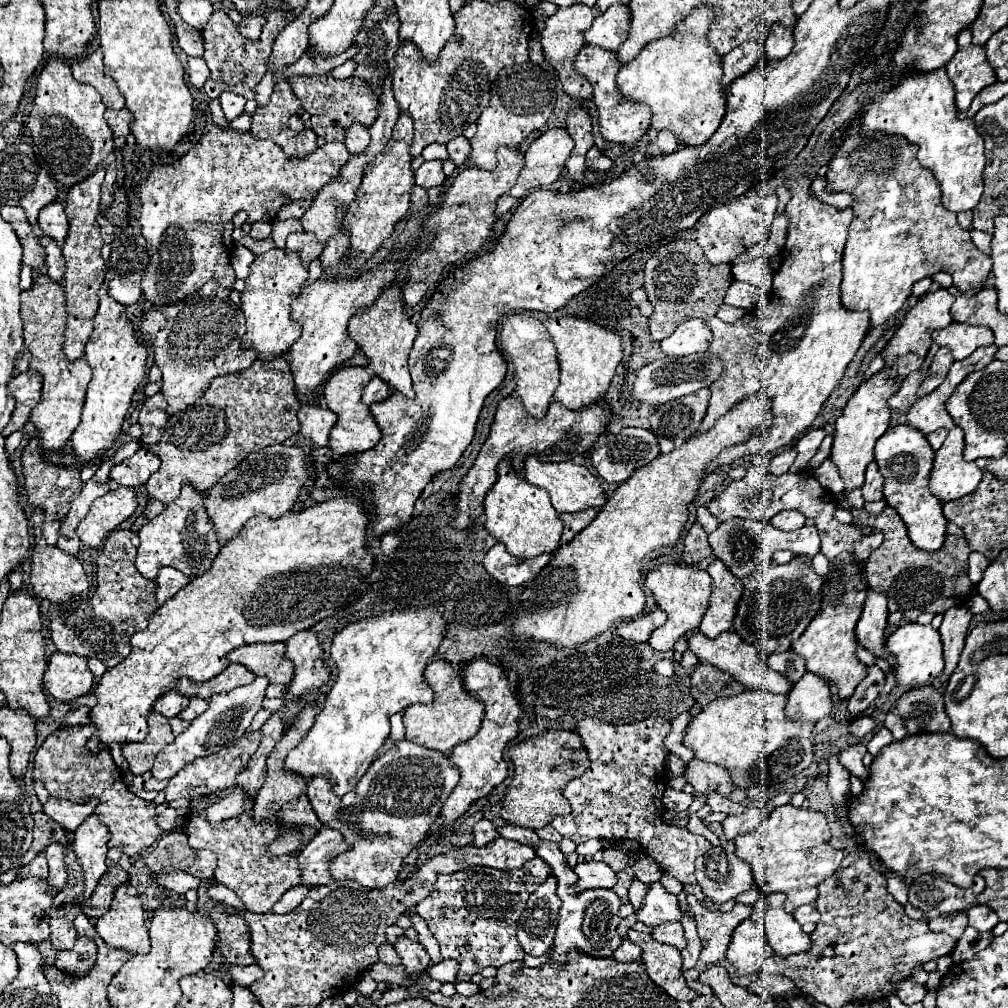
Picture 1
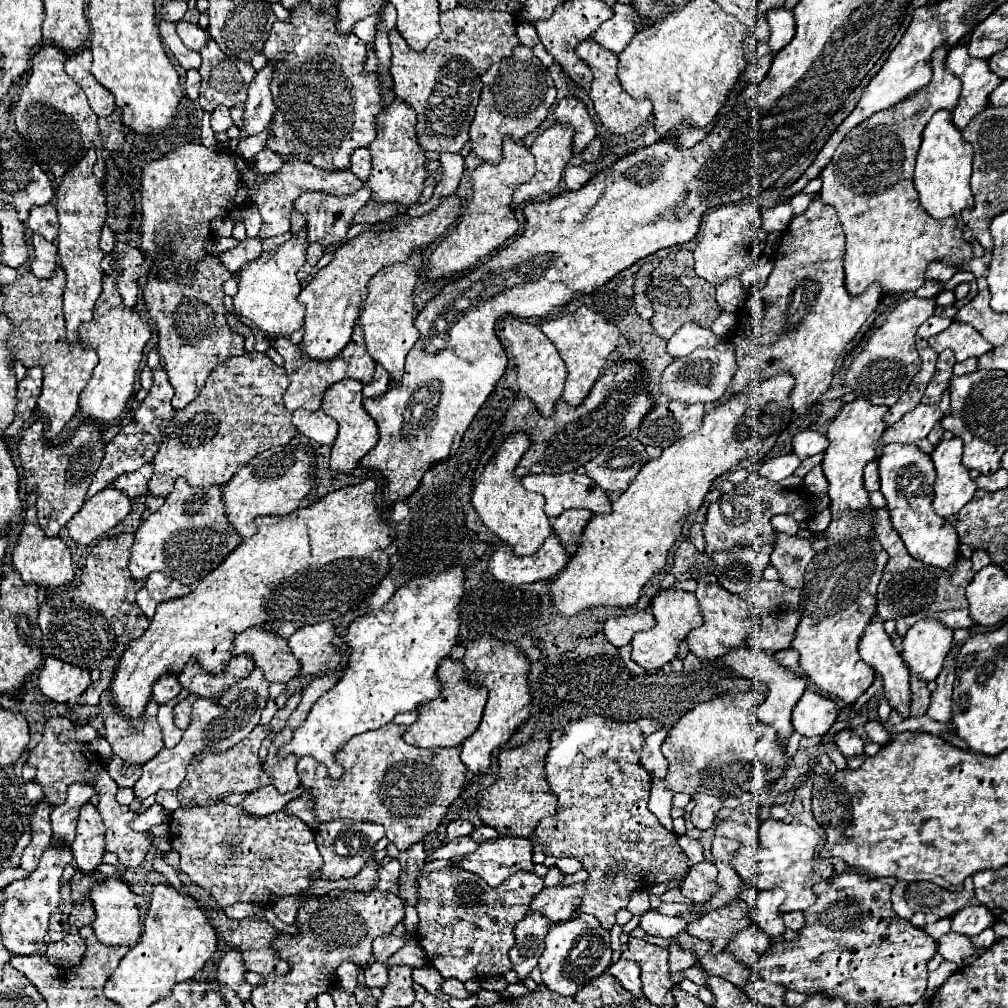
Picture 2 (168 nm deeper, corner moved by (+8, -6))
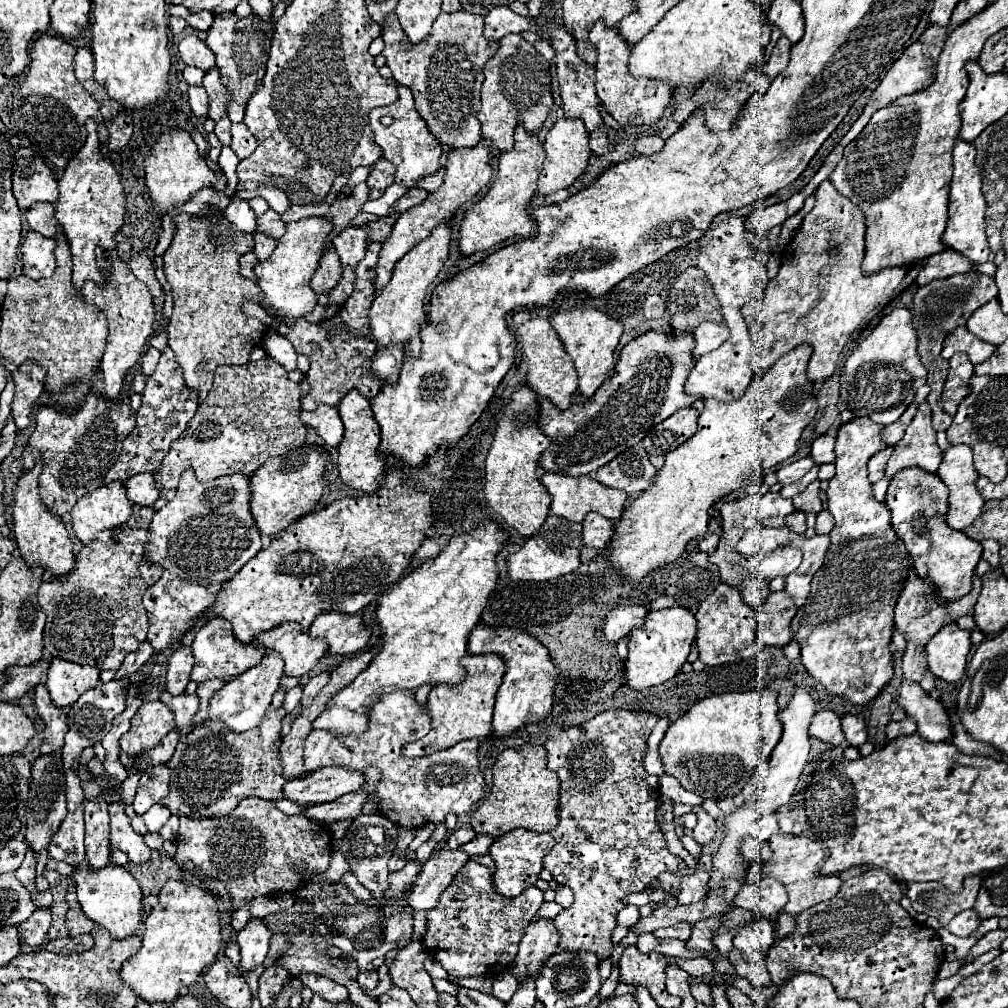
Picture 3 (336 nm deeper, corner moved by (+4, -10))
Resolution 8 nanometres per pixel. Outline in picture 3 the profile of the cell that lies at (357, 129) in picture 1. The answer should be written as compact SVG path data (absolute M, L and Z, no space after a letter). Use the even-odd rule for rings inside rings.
M380 158L380 160L372 166L372 170L370 170L370 174L368 174L366 184L368 184L368 188L384 190L384 188L388 188L388 186L392 184L392 174L394 174L392 164L390 164L388 160Z

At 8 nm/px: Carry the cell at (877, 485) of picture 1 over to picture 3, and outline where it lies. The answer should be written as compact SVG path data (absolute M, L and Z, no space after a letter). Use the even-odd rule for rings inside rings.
M886 446L882 452L878 452L878 454L874 454L870 458L870 462L868 462L868 480L872 484L876 484L876 482L880 482L884 478L884 466L888 462L890 452L892 452L892 446Z

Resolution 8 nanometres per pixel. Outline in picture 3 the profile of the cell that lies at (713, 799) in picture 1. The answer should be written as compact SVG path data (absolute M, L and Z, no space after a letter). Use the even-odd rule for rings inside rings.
M748 836L740 842L738 850L740 850L742 858L748 860L748 862L764 862L772 856L768 842L762 842L762 846L760 846L760 842L756 842L754 838L748 838Z

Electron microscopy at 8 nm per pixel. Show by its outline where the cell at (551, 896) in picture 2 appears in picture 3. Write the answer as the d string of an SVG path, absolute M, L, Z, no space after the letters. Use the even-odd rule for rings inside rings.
M538 918L528 922L528 926L524 928L522 940L520 940L520 950L516 956L516 962L512 964L512 974L516 978L520 978L520 966L532 962L532 970L540 970L540 966L544 964L544 960L556 952L556 946L560 942L560 932L554 926L552 918Z

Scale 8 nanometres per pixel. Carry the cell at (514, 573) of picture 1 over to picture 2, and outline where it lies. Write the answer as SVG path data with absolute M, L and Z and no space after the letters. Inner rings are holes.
M550 534L538 552L530 556L516 556L512 548L502 546L490 560L490 572L504 584L540 582L556 576L568 564L568 554L554 534Z

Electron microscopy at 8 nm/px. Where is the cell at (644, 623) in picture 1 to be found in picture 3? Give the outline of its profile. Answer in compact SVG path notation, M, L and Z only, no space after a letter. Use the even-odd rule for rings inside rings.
M620 606L608 612L606 624L604 624L603 633L610 642L618 642L626 638L634 628L644 626L646 622L648 608L646 606Z

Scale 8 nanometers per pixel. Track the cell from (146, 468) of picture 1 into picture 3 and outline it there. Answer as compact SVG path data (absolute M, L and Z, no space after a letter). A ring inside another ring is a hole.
M148 472L136 474L136 476L128 478L124 484L126 484L128 500L132 500L138 506L152 506L160 496L160 490L154 482L154 476Z

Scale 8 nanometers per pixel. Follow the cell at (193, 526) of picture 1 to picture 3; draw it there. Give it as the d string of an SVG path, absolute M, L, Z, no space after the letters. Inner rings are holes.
M188 468L180 478L174 500L170 500L164 508L160 508L154 514L148 532L150 532L150 540L144 546L146 562L160 564L164 570L188 582L200 582L202 586L226 582L262 548L262 540L256 530L256 524L248 514L248 476L244 474L232 474L232 476L216 478L204 484L204 482L198 482L194 476L194 470Z

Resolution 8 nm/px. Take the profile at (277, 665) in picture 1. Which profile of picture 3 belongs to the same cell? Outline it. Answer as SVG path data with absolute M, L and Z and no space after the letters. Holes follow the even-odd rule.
M284 622L264 634L258 634L252 644L278 652L284 658L284 676L300 678L324 656L324 642L308 638L308 634L300 632L294 622Z

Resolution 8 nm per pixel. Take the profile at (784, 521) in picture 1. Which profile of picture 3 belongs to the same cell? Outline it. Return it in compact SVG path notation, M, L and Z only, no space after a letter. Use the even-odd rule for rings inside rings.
M794 512L790 516L786 516L786 526L796 532L796 534L804 534L806 532L806 522L804 522L804 512Z

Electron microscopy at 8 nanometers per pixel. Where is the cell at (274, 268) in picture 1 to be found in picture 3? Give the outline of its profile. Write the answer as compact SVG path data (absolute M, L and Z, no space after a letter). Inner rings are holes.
M302 218L298 222L286 224L286 234L278 240L276 250L264 262L254 268L256 284L262 290L262 308L272 312L274 318L304 318L316 306L316 294L310 288L312 270L316 270L316 262L324 252L324 238L332 232L332 222L326 218Z

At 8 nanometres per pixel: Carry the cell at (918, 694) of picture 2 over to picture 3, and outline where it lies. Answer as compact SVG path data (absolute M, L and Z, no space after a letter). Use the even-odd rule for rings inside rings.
M910 566L908 570L908 578L904 582L904 588L900 592L900 598L896 602L894 608L894 624L896 630L906 638L906 650L904 650L904 660L902 660L902 670L904 670L904 678L908 680L916 680L924 690L934 690L936 688L936 678L928 672L928 666L924 666L924 642L936 634L936 630L948 622L956 622L960 616L972 614L976 598L980 594L980 576L974 574L972 578L972 590L958 598L958 600L950 600L950 602L942 602L936 588L932 586L930 578L920 578L916 574L916 570Z

